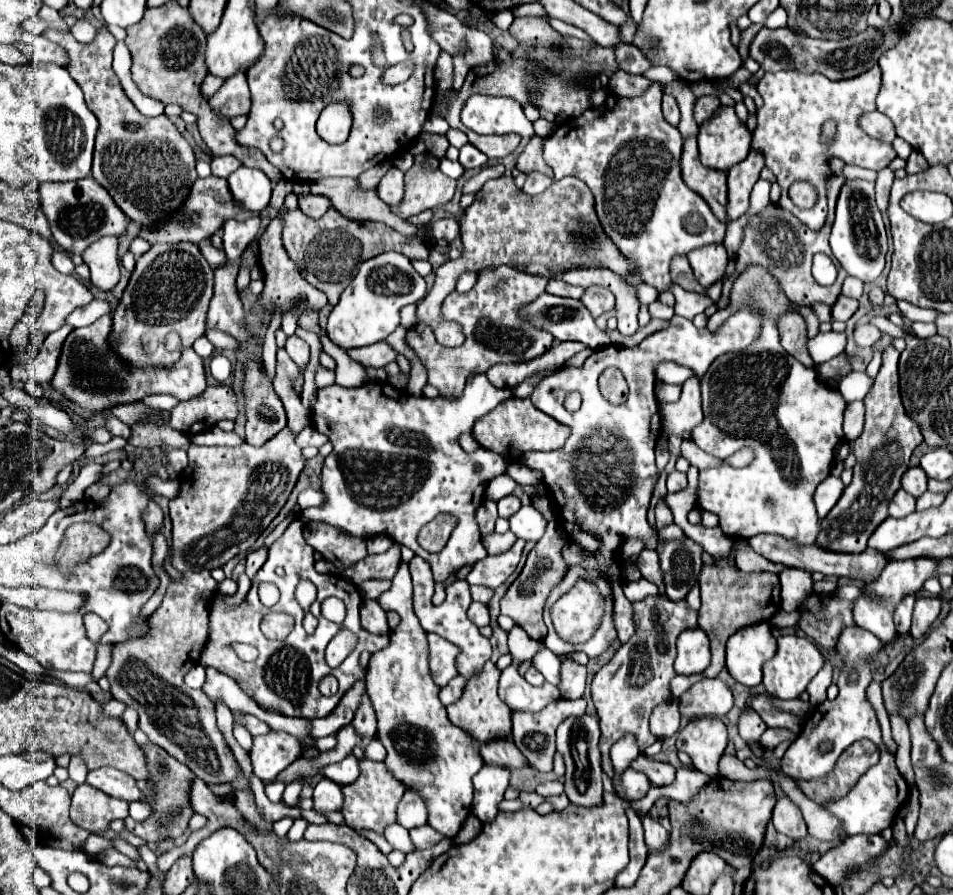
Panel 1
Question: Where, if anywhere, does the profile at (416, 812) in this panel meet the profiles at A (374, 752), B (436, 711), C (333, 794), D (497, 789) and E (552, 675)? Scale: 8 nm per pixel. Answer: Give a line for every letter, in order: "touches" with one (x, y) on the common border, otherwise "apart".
A: apart
B: touches (423, 802)
C: apart
D: apart
E: apart

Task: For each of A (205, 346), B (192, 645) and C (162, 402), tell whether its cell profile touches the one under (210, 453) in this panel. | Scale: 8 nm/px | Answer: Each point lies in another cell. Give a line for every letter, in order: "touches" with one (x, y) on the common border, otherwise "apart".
A: apart
B: touches (197, 571)
C: apart

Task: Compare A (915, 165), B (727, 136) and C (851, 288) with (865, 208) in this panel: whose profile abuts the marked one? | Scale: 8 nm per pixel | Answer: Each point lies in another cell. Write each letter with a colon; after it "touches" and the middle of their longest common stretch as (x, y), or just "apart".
A: apart
B: apart
C: touches (857, 279)

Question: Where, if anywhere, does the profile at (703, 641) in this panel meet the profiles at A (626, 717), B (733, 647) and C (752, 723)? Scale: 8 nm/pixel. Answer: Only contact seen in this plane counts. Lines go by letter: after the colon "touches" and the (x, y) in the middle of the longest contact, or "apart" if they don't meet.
A: touches (676, 647)
B: apart
C: apart

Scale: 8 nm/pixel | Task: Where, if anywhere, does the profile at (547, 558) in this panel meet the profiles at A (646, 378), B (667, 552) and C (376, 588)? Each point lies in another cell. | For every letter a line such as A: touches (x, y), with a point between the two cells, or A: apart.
A: touches (563, 529)
B: apart
C: apart

